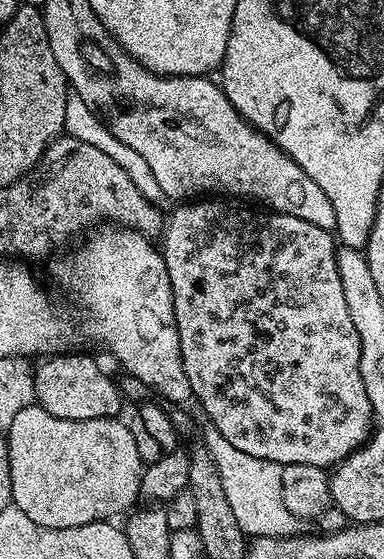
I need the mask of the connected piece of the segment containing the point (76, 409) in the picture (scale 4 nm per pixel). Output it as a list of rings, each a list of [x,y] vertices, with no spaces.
[[[51,354],[43,365],[35,368],[35,398],[37,404],[57,419],[96,420],[97,418],[118,417],[121,393],[118,383],[103,373],[103,368],[91,356],[73,356],[77,354]]]

